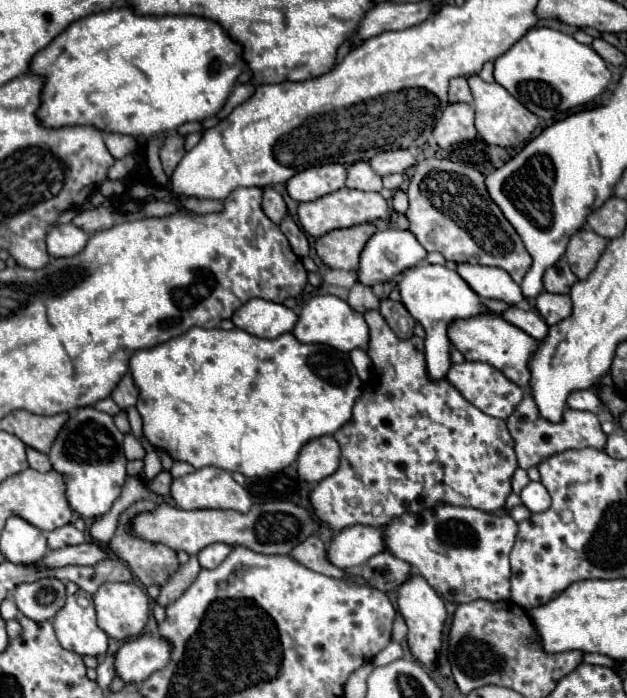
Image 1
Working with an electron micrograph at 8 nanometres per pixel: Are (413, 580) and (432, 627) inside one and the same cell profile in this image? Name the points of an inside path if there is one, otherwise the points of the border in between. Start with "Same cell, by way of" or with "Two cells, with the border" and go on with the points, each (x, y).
Same cell, by way of (430, 617)

